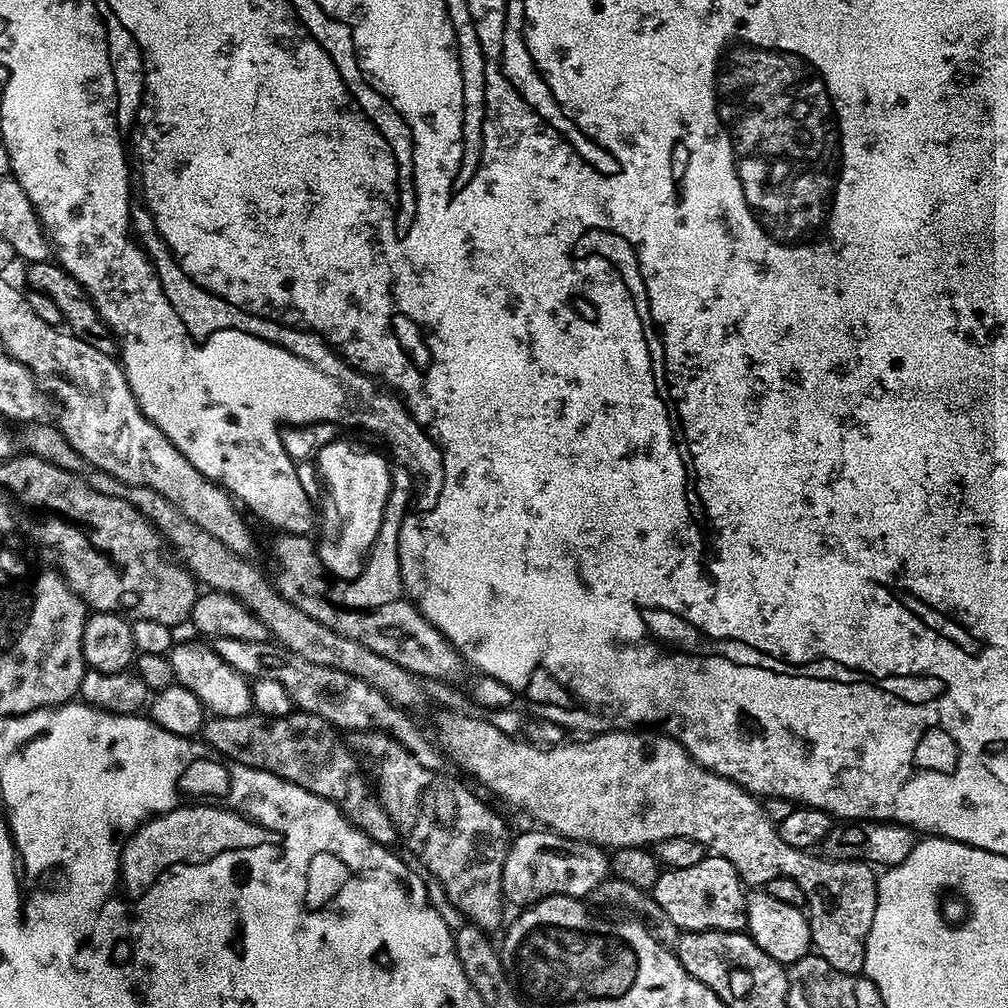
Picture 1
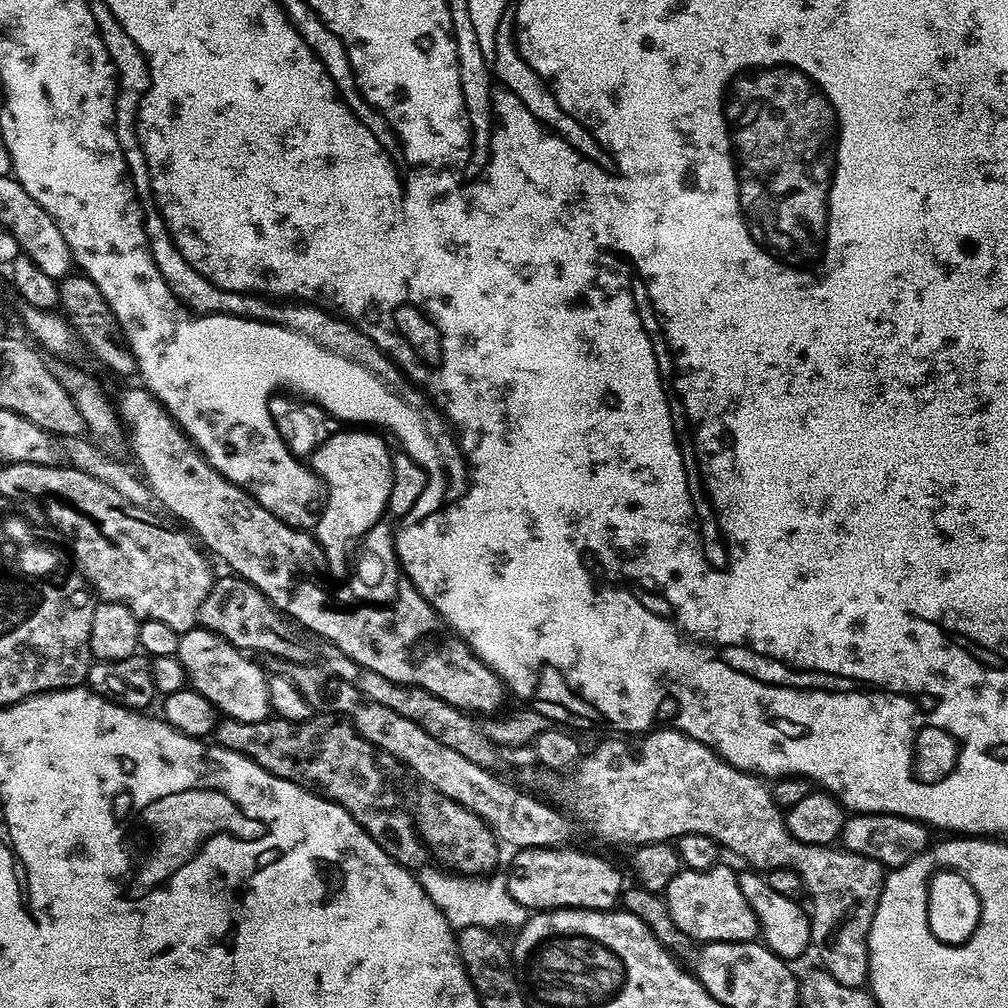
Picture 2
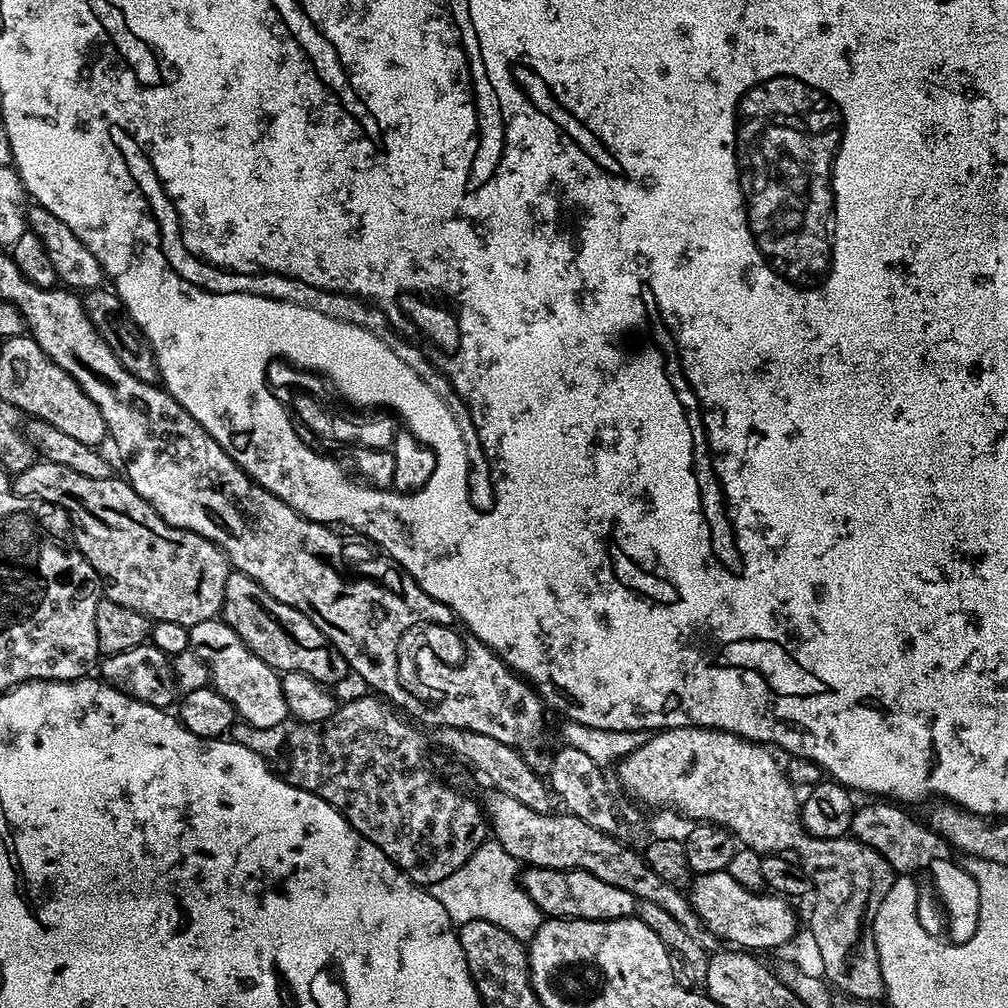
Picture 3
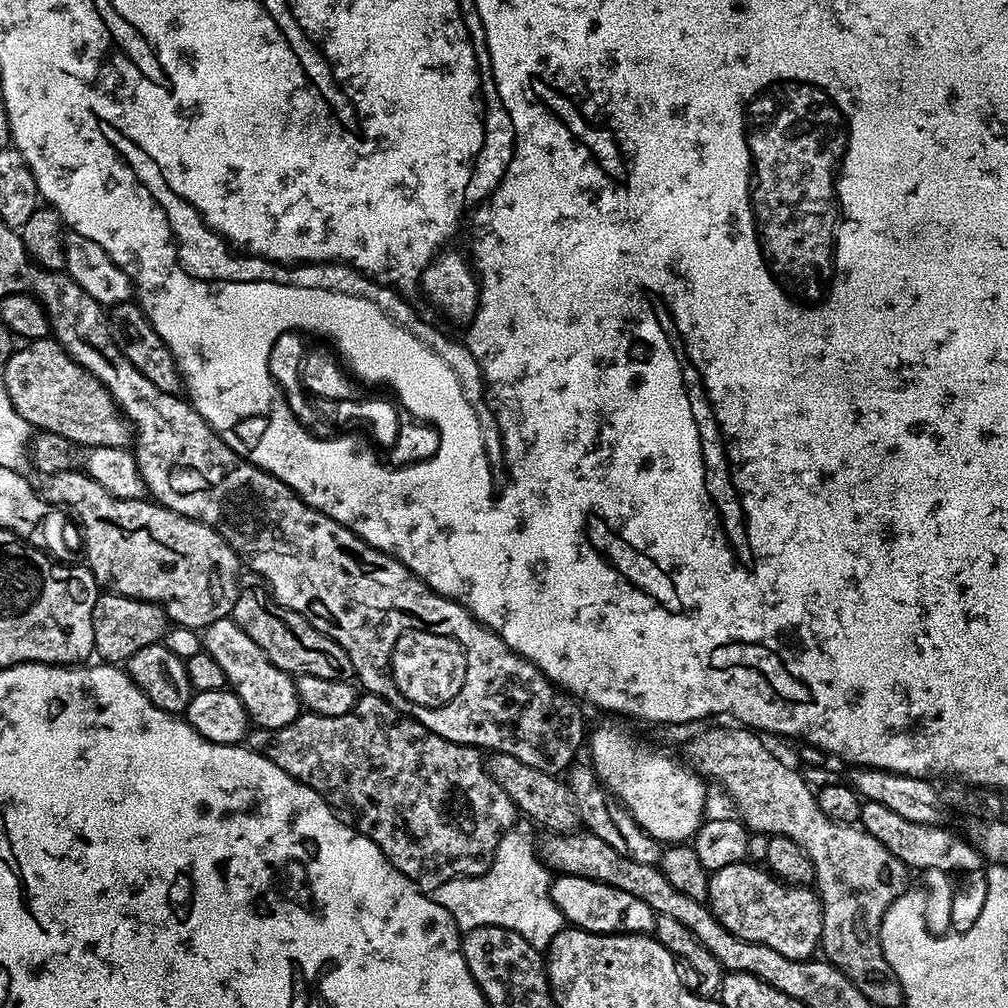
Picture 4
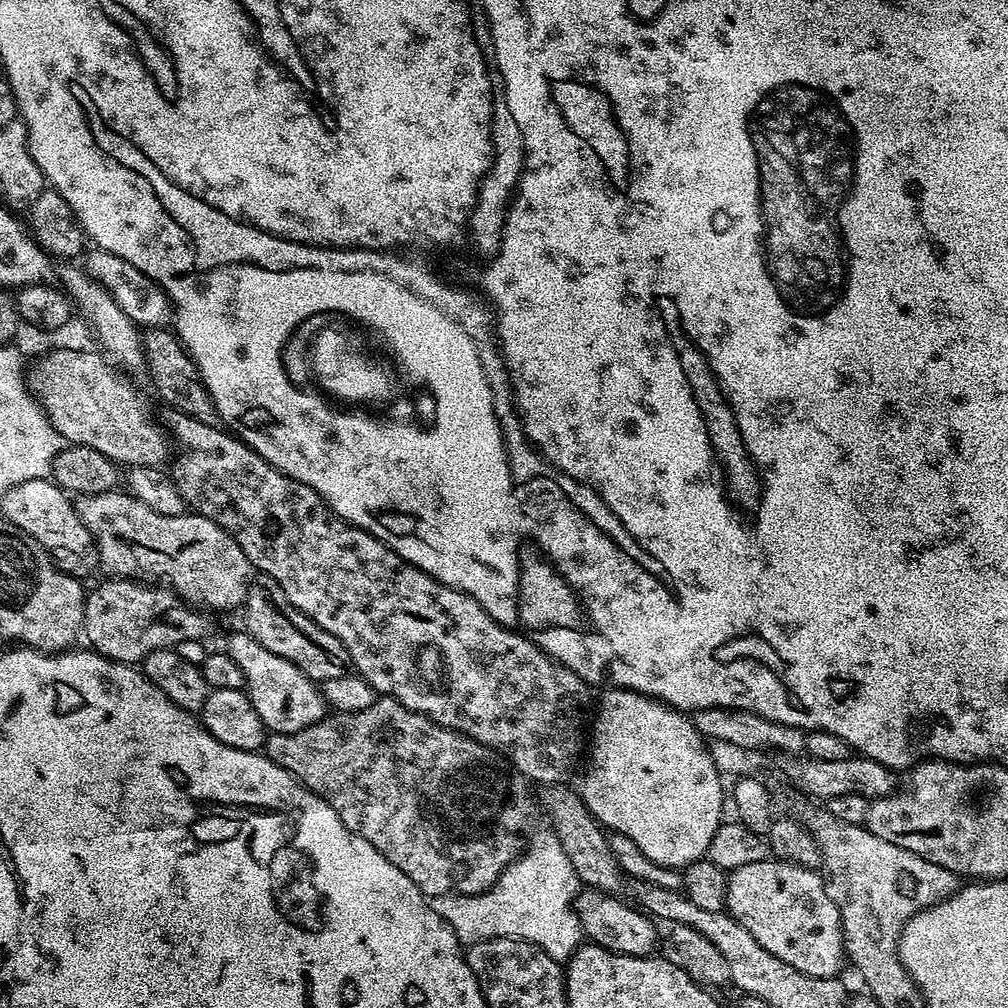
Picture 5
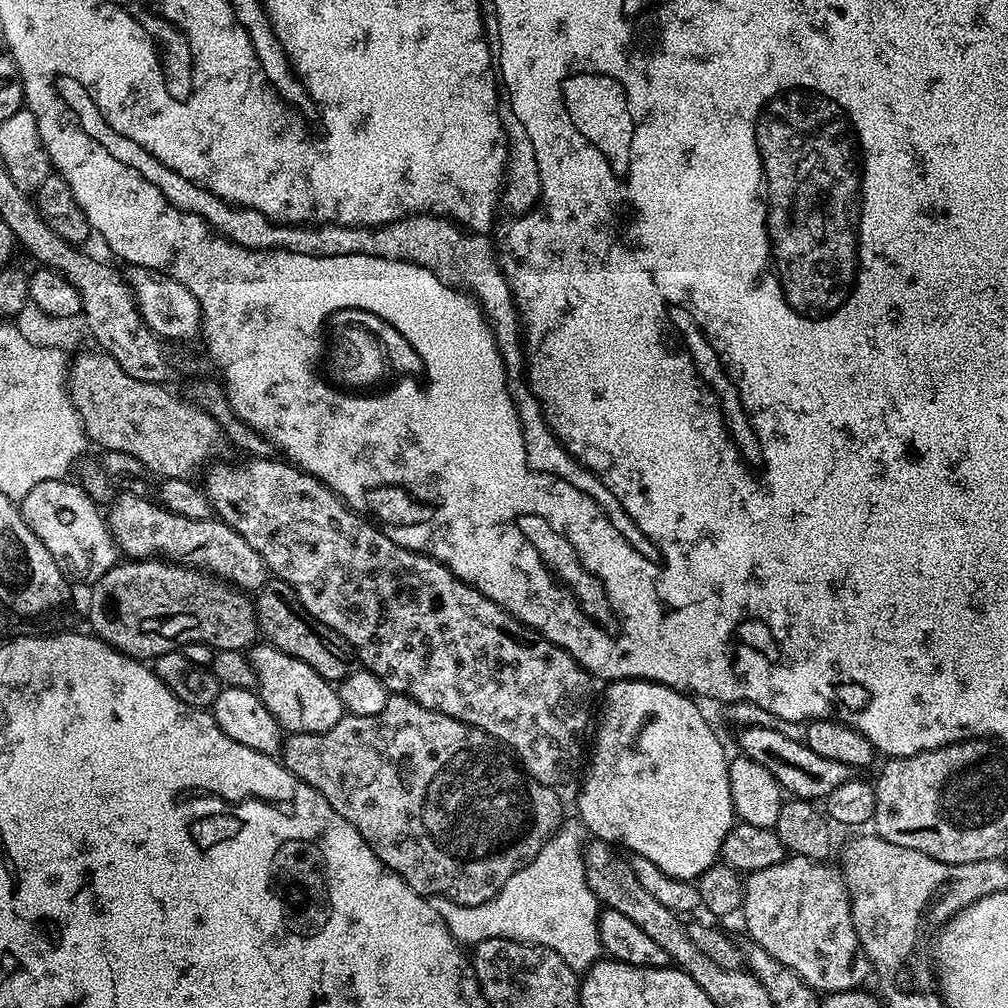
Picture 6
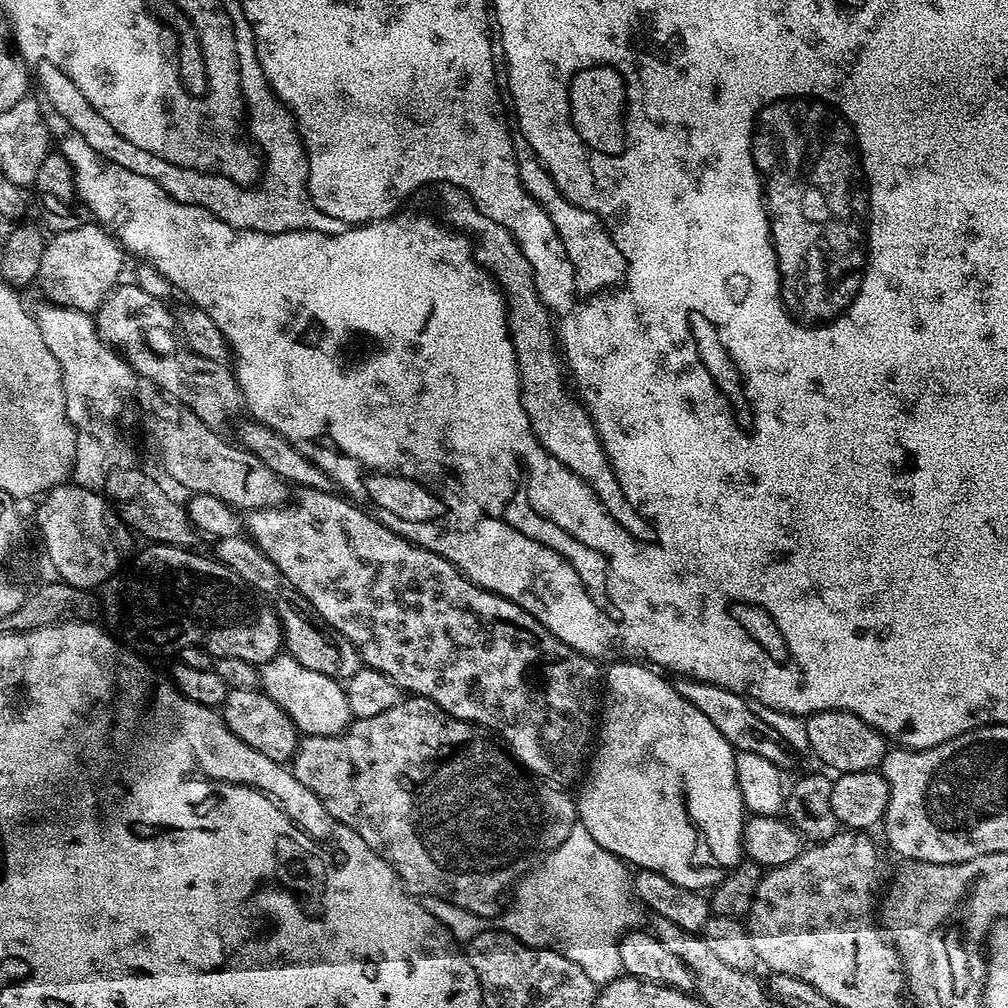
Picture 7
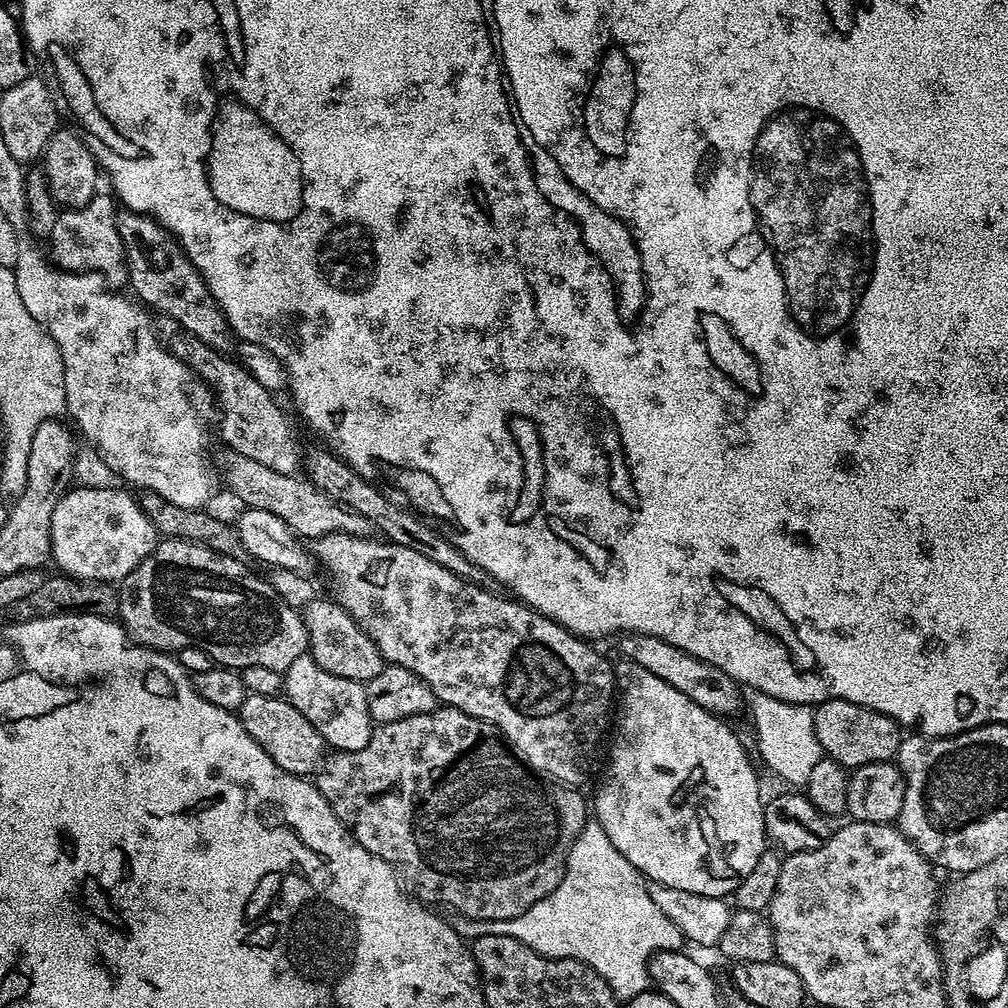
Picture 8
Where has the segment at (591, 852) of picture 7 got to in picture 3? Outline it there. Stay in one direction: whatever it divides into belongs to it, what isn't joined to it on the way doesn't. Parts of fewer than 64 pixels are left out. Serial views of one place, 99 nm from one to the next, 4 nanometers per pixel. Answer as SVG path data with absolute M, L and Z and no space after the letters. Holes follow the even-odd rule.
M494 838L483 840L474 850L472 864L465 862L468 868L458 866L460 876L468 876L468 912L460 912L460 916L468 916L468 922L474 922L472 916L484 916L482 922L496 920L494 926L502 926L514 938L525 942L532 940L538 930L542 913L538 906L526 894L522 883L522 872L518 861L506 854L504 847Z

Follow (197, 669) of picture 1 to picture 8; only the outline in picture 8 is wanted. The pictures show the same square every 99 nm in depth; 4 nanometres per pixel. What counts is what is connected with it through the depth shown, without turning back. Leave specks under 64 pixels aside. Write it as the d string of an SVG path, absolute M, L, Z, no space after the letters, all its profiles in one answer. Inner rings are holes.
M311 654L294 658L294 662L290 662L282 675L283 695L294 706L294 710L299 710L310 721L310 726L322 734L329 749L337 752L362 750L362 746L370 742L374 725L366 706L366 690L361 681L338 678L338 674L322 670Z

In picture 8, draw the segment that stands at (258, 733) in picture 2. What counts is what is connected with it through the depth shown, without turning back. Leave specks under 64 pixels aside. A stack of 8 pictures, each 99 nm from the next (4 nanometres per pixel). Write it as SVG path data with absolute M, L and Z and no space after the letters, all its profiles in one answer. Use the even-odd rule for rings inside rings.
M438 706L426 714L410 714L410 718L398 718L398 722L375 725L370 742L366 742L362 750L333 751L315 773L314 783L322 798L326 798L330 810L334 810L339 820L352 831L354 839L366 846L370 854L382 858L391 868L395 868L407 891L415 899L428 906L441 904L444 908L453 908L453 913L476 920L513 920L526 914L526 910L530 910L534 902L553 892L564 877L564 867L572 843L578 838L590 816L589 809L588 812L584 809L584 796L580 790L559 782L545 782L513 755L493 724L447 706Z

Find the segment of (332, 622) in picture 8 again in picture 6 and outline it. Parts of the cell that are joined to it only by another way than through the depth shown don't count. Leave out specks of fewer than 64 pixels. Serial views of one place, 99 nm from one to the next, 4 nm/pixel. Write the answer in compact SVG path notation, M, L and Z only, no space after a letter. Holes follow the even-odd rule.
M269 578L259 592L255 593L254 603L256 627L259 635L267 643L306 662L306 666L310 666L310 670L314 670L327 680L339 682L353 672L354 649L352 645L343 640L337 632L330 630L330 626L318 622L318 618L311 616L286 581Z

